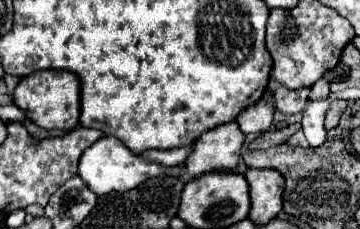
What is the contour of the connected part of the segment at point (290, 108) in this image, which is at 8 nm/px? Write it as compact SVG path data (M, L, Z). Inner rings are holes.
M270 78L266 90L274 96L276 108L282 114L288 114L288 116L290 114L298 114L298 112L302 112L308 106L308 92L310 92L310 88L300 88L296 92L292 92L290 88L284 88L280 82Z

